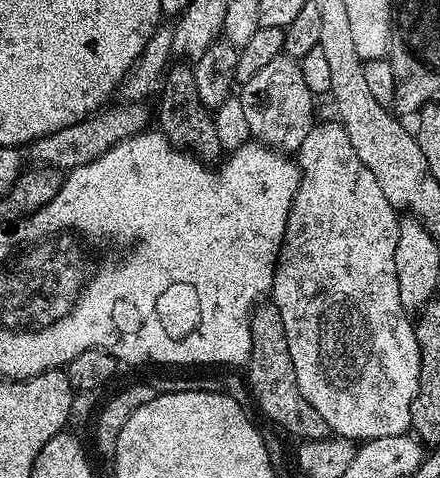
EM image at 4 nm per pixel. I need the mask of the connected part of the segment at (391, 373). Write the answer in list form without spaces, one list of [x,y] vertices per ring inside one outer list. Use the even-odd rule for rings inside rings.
[[[336,120],[314,124],[313,129],[303,139],[300,149],[295,154],[297,166],[301,168],[301,182],[293,200],[293,206],[287,219],[285,239],[281,246],[281,254],[277,256],[277,270],[273,276],[271,290],[272,304],[276,305],[283,319],[283,331],[287,331],[287,347],[291,347],[291,363],[295,363],[295,379],[299,383],[299,391],[303,391],[303,399],[323,415],[327,427],[336,436],[348,437],[355,443],[367,442],[381,436],[403,436],[411,429],[411,407],[419,387],[421,374],[421,352],[417,342],[417,331],[414,322],[409,322],[407,307],[399,299],[399,279],[395,271],[395,243],[399,239],[399,213],[391,203],[387,203],[387,195],[383,195],[383,187],[363,167],[363,159],[355,155],[355,147],[351,147],[351,139],[347,139],[347,131]]]

